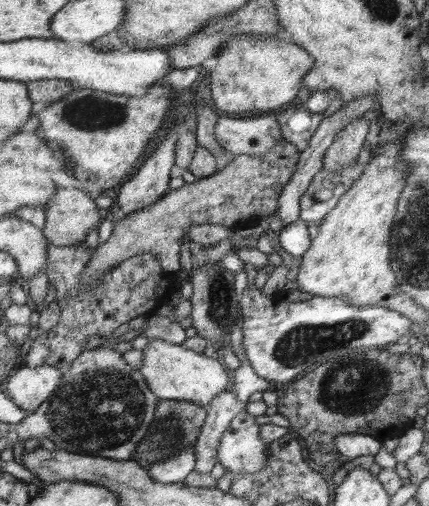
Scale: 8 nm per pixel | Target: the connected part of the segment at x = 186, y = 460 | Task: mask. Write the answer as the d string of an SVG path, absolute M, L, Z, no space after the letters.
M195 445L184 446L173 458L151 464L149 474L161 484L182 483L195 470L195 461Z

